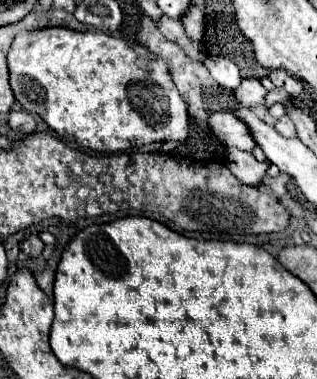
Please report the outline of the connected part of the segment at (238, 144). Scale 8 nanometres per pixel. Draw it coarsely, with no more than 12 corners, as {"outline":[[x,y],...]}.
{"outline":[[210,113],[207,123],[226,148],[251,153],[249,127],[233,113]]}

